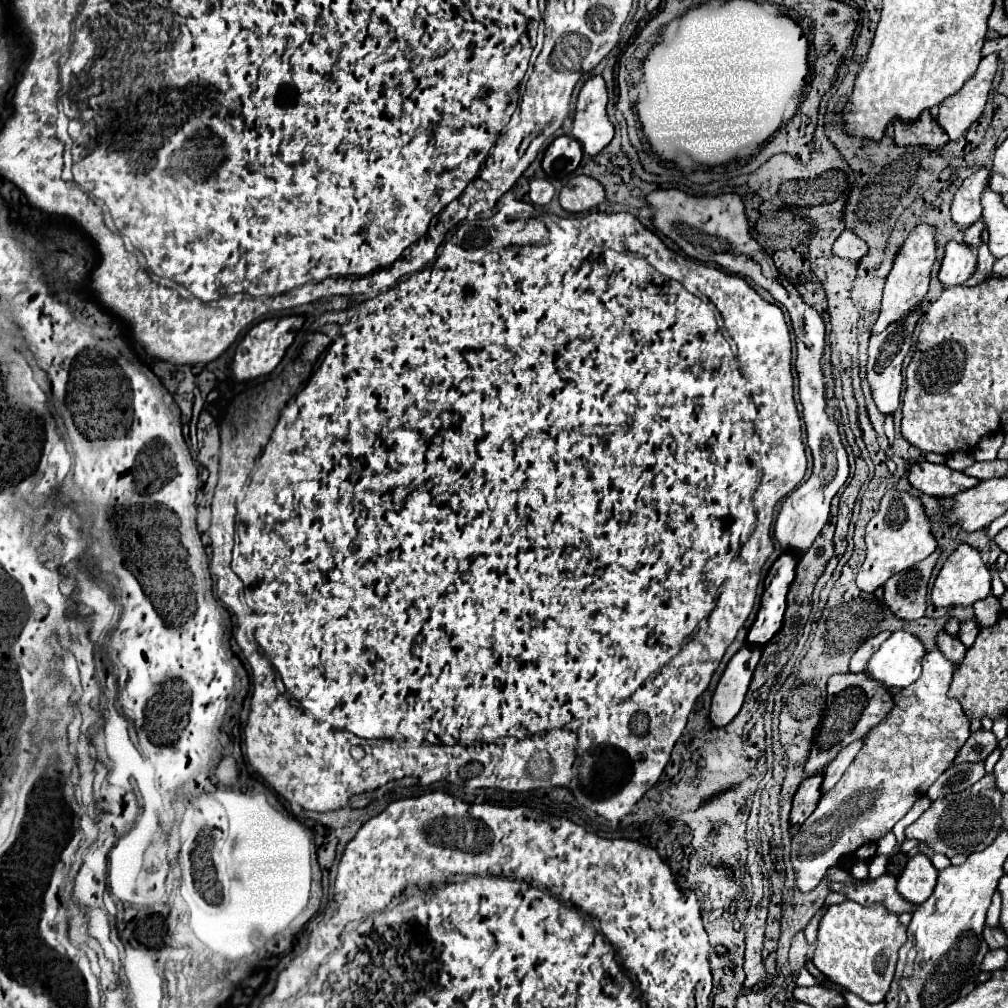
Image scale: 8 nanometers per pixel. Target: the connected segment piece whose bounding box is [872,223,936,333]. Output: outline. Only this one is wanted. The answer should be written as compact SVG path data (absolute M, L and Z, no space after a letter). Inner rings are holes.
M920 223L908 235L904 245L900 247L896 261L894 261L894 267L886 277L882 309L880 309L878 321L872 325L872 333L880 333L888 327L888 323L904 319L914 305L924 301L924 297L928 293L928 283L930 283L930 273L932 273L934 261L936 261L936 227L928 225L928 223Z

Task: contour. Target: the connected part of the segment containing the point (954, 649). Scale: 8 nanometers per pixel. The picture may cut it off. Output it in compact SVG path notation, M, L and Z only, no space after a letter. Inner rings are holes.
M940 633L940 635L938 635L938 649L940 649L942 655L944 655L948 661L952 661L954 665L960 665L960 661L962 661L964 655L966 655L966 647L962 645L962 641L950 637L948 633Z

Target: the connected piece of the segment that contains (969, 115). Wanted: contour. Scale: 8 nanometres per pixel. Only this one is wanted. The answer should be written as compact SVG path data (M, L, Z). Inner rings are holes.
M998 53L984 57L976 75L958 93L954 93L952 97L948 97L948 101L942 103L938 123L950 135L950 139L958 139L982 115L992 87L992 79L996 75L996 67Z

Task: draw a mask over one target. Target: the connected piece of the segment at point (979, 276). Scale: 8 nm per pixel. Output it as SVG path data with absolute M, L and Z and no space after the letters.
M983 244L977 249L977 257L978 257L978 267L974 272L974 275L970 277L968 280L964 282L964 285L968 287L973 287L978 285L984 281L984 279L988 279L992 274L992 268L996 258L990 253L987 244Z

